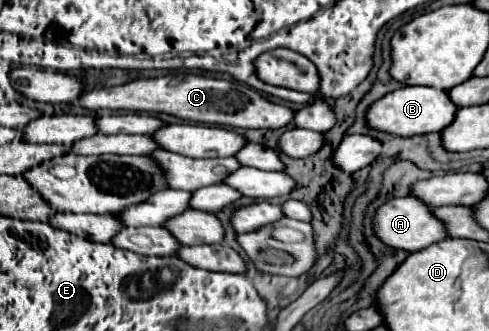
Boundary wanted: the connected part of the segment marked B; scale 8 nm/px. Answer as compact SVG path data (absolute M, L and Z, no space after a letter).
M413 85L413 87L397 89L393 93L389 93L387 97L379 99L377 103L373 103L367 113L367 123L379 131L389 131L395 135L411 137L411 135L423 135L423 133L433 133L433 131L445 129L445 125L453 123L457 109L459 107L449 97L447 89Z

